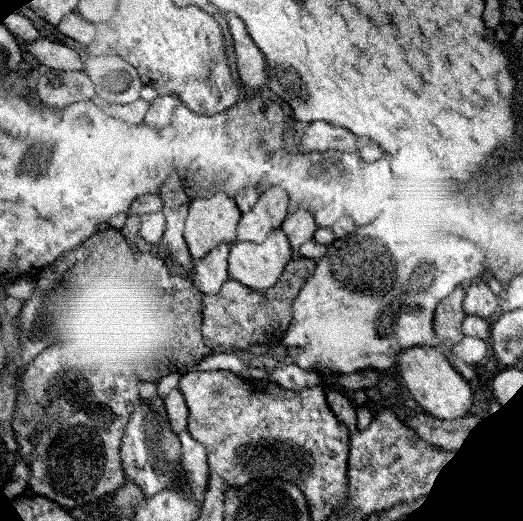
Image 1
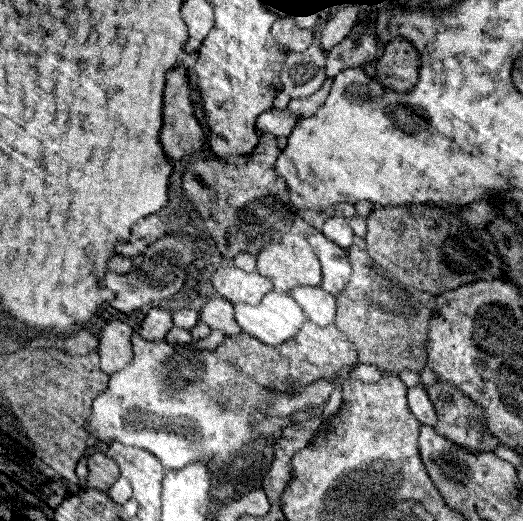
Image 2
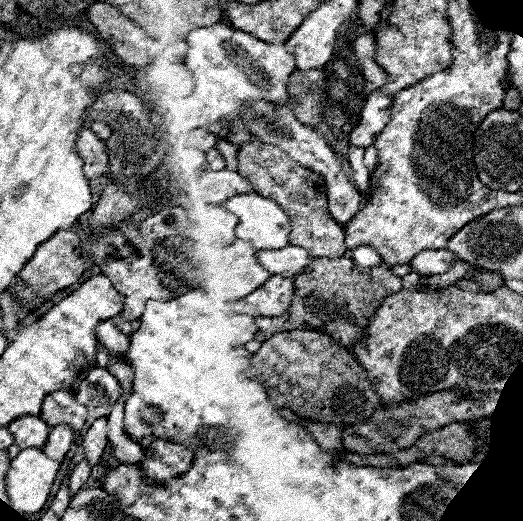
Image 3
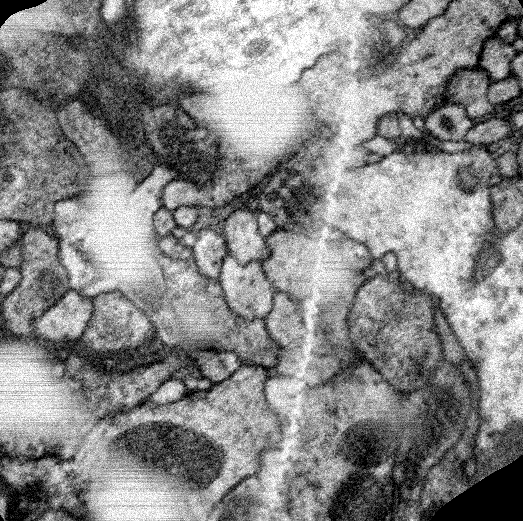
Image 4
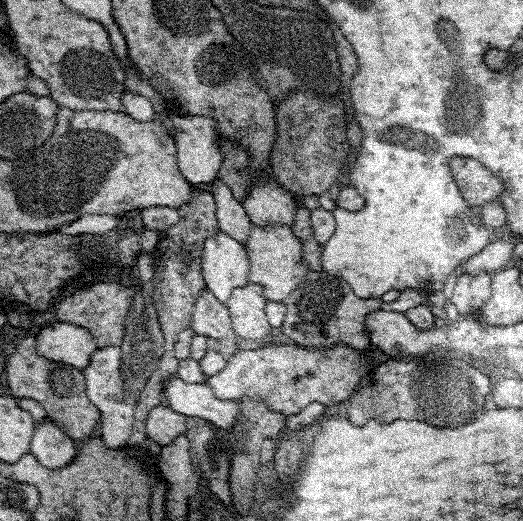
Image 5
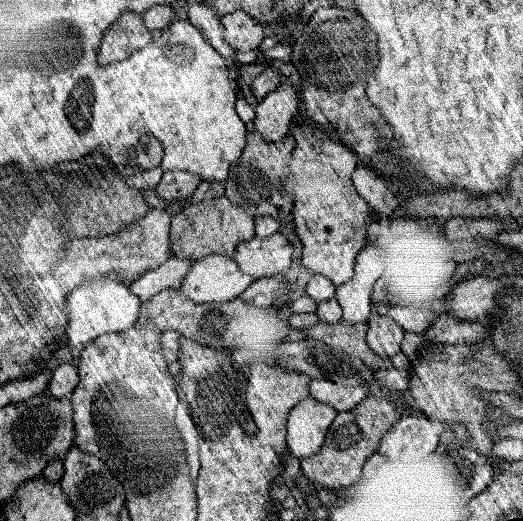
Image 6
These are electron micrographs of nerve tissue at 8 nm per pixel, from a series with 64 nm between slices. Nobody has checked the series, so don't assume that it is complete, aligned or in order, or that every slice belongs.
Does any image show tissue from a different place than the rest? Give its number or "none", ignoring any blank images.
none

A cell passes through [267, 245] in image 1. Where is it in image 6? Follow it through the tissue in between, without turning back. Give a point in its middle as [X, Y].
[216, 279]

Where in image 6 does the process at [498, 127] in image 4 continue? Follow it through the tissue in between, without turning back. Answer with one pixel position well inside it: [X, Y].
[200, 15]

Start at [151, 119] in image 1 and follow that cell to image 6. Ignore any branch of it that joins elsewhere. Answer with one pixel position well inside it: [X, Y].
[268, 81]

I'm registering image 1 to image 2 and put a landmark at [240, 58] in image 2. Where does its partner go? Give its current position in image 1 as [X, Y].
[163, 33]

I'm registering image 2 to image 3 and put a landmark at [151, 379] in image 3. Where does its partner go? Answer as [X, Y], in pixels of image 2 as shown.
[329, 118]

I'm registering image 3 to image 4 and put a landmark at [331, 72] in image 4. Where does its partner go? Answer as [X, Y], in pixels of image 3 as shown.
[36, 268]

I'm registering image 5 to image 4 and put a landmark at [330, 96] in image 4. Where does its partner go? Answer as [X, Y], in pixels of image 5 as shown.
[398, 384]

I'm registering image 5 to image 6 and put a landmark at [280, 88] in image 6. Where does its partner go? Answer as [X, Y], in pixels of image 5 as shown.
[413, 334]

